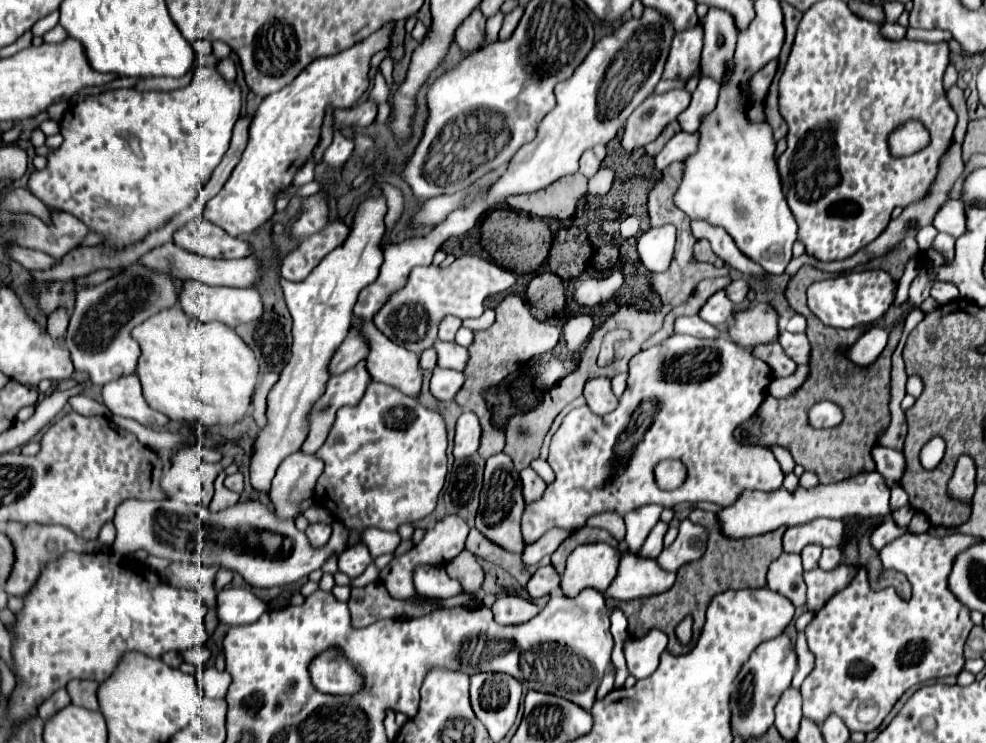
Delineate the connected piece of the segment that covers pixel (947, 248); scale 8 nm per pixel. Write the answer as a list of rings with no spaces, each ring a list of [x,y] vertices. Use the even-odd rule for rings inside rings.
[[[938,234],[932,242],[932,250],[942,252],[946,256],[946,264],[950,264],[954,260],[954,238],[946,234]]]

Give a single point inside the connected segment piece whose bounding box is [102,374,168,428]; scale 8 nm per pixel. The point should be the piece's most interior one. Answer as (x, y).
(123, 397)

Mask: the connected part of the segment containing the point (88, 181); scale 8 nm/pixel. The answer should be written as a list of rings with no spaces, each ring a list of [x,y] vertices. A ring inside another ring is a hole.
[[[198,66],[190,86],[172,92],[140,92],[136,88],[110,90],[70,106],[60,122],[64,142],[48,156],[48,166],[30,176],[30,192],[46,206],[60,208],[82,220],[92,232],[102,232],[108,244],[124,246],[144,232],[160,228],[176,212],[196,200],[214,168],[228,152],[232,128],[240,116],[242,98],[234,82],[226,82],[218,70]]]

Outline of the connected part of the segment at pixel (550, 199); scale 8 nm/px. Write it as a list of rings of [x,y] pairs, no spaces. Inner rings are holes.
[[[570,174],[540,192],[528,196],[512,196],[506,204],[512,210],[522,210],[540,218],[556,218],[566,220],[576,212],[576,206],[582,196],[588,194],[588,178],[582,174]]]

